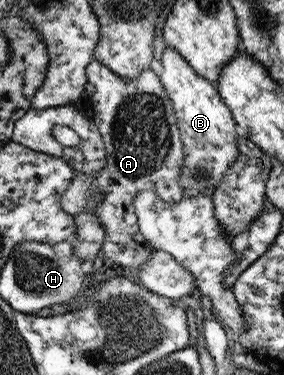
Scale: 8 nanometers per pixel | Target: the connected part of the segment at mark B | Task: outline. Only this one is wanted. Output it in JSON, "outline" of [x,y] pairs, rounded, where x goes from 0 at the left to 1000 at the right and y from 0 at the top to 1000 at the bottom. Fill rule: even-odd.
{"outline":[[[588,123],[567,168],[567,221],[602,267],[651,411],[651,435],[623,488],[637,496],[644,520],[658,523],[757,512],[789,461],[831,432],[842,413],[831,323],[761,229],[708,197],[694,197],[630,139]]]}

